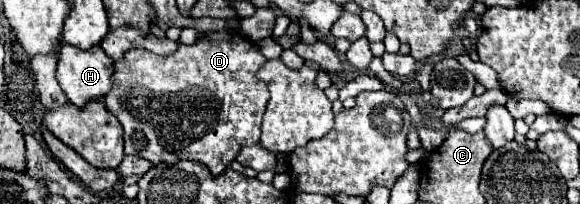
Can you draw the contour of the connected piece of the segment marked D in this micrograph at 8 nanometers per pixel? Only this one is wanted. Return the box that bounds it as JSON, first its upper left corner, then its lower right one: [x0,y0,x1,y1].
[103,32,269,176]

